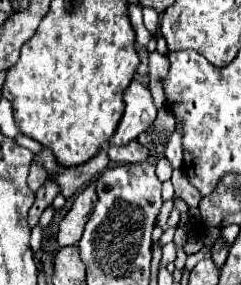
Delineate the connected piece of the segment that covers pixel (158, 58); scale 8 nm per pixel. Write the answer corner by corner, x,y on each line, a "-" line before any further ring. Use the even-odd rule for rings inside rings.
153,51
149,55
149,89
151,89
151,95
153,95
157,109
165,107
163,89
161,89
161,83
163,83
165,77
167,77
167,57

